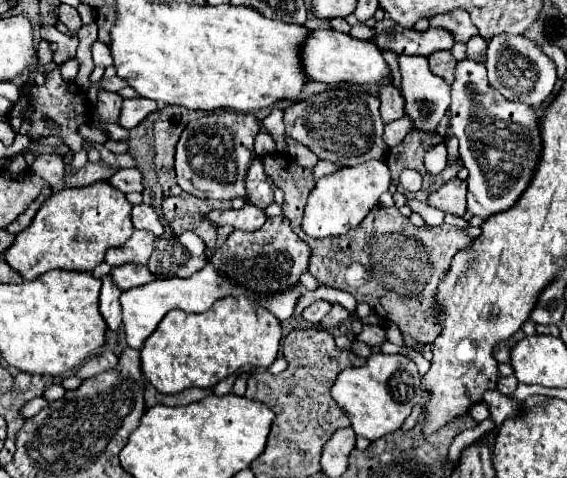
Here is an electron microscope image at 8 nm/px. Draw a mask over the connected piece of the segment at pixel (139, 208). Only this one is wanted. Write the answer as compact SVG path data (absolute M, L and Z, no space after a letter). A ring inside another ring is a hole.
M147 204L133 206L133 226L139 230L143 230L143 228L151 230L155 236L163 234L163 224L161 224L157 212Z

